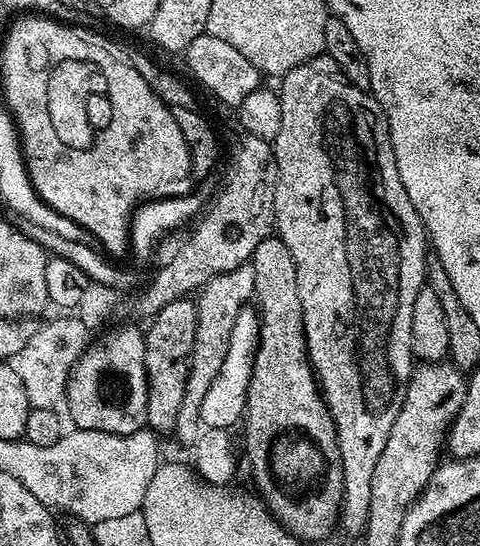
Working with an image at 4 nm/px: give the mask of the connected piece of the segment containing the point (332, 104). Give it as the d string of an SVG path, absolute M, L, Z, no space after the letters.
M319 55L295 66L291 71L280 77L279 95L281 97L281 113L283 122L279 126L279 134L272 140L273 157L277 163L277 185L275 186L275 225L276 235L291 250L291 258L297 267L297 285L299 286L299 302L303 310L303 326L305 327L305 348L309 352L310 364L318 385L325 397L325 404L336 424L337 445L340 448L340 464L343 466L342 503L361 502L367 504L371 498L371 480L374 477L375 462L379 462L379 454L387 442L387 434L391 434L391 425L395 422L395 414L399 414L399 406L405 397L409 378L415 367L415 357L411 346L411 320L416 295L426 287L425 258L427 255L427 233L425 223L419 218L415 206L411 206L411 198L407 198L407 190L403 186L403 178L399 178L399 170L393 153L393 143L389 137L387 118L379 106L379 102L366 89L355 86L343 74L343 70L335 62L335 58Z

